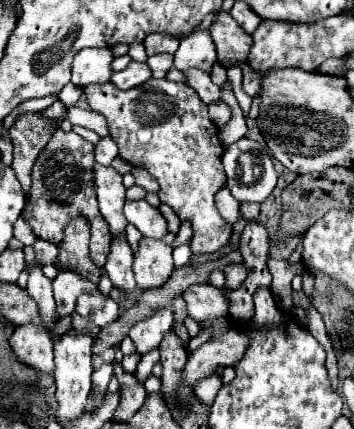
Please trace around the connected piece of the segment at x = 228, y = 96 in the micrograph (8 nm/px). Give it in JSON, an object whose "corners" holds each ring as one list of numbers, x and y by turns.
{"corners":[[226,81,224,87,222,87,222,101,230,105,232,115,236,115,238,119,242,119,242,109,240,109,240,105,238,105,238,101,236,101,236,95,234,95,234,91,232,91,232,83,230,83,230,81]]}

